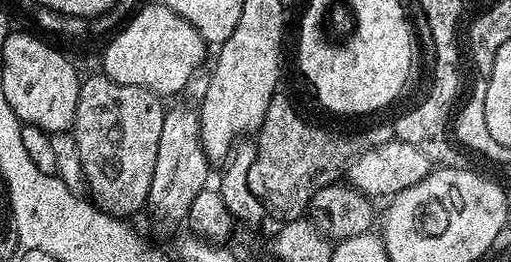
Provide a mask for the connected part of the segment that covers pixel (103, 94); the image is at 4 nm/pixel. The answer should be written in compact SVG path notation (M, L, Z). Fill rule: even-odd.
M105 75L97 76L82 81L72 135L80 147L80 163L93 204L111 217L130 219L133 213L140 212L142 208L145 210L150 200L152 171L156 171L156 151L160 131L164 131L166 109L162 105L163 98L150 89L116 83Z

